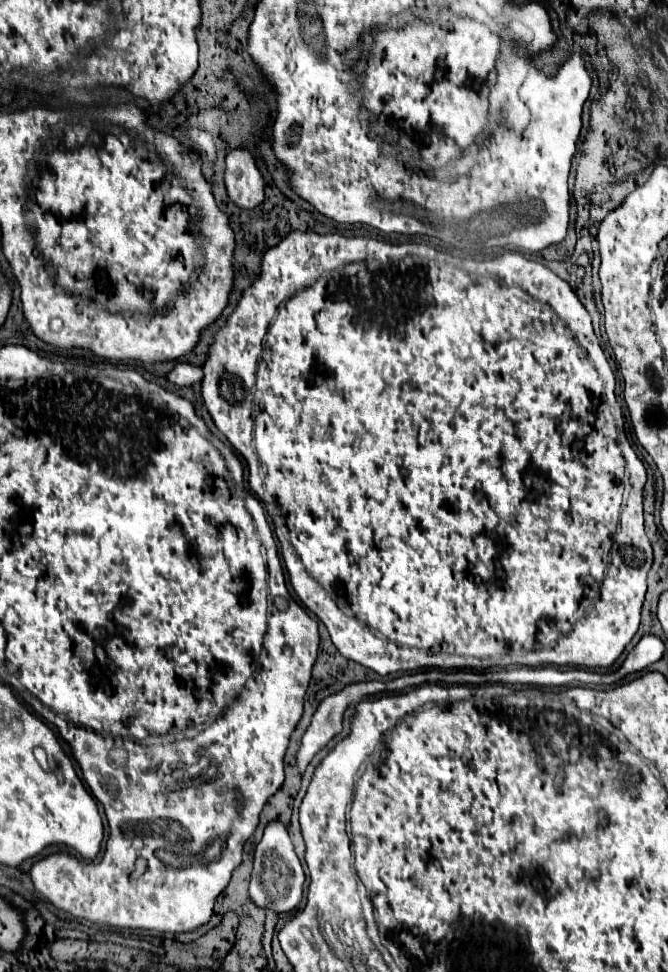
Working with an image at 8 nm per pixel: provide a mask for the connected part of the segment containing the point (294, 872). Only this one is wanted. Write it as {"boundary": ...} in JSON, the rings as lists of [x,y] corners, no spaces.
{"boundary":[[[271,821],[265,827],[263,839],[255,845],[255,867],[251,873],[251,899],[255,901],[257,907],[263,909],[273,909],[277,913],[287,913],[295,909],[301,901],[301,887],[305,881],[303,867],[293,851],[293,843],[289,843],[287,827],[281,821]]]}

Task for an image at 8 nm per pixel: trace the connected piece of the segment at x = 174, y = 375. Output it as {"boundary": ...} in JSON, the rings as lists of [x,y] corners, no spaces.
{"boundary":[[[177,363],[171,371],[169,371],[169,381],[175,385],[193,385],[199,383],[203,377],[201,367],[191,365],[191,363]]]}

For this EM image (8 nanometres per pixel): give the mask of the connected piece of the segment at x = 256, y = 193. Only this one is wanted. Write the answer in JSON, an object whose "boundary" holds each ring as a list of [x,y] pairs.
{"boundary":[[[245,149],[227,153],[225,159],[225,189],[229,199],[245,211],[253,211],[263,203],[263,177],[255,159]]]}

